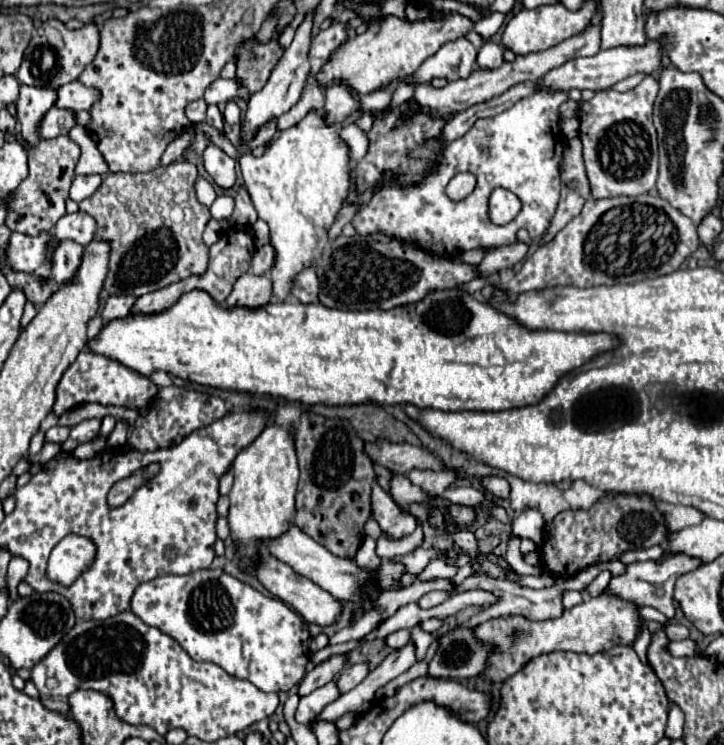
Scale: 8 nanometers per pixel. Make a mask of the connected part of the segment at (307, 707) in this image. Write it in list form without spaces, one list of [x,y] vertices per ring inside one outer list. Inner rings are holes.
[[[335,681],[331,683],[325,683],[323,687],[315,689],[311,695],[305,695],[299,699],[299,707],[297,707],[297,713],[295,713],[295,719],[299,723],[307,723],[309,719],[313,719],[315,715],[319,715],[319,711],[331,703],[333,699],[339,697],[339,689],[335,685]]]

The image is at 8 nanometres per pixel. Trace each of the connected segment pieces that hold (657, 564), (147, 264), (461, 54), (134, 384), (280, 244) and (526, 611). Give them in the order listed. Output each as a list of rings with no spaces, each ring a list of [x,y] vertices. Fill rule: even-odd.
[[[685,554],[671,555],[661,561],[645,561],[645,563],[633,563],[633,565],[627,565],[627,573],[625,575],[619,575],[619,577],[613,577],[607,591],[605,593],[611,593],[611,595],[619,595],[627,601],[633,601],[637,605],[649,605],[649,607],[655,607],[659,609],[669,621],[675,617],[675,607],[673,607],[673,587],[675,587],[675,581],[679,575],[683,573],[689,573],[693,569],[697,569],[701,563],[699,559],[687,559]]]
[[[175,161],[149,173],[107,173],[99,191],[79,203],[79,209],[97,221],[95,239],[111,241],[109,275],[103,287],[109,295],[141,297],[207,269],[209,247],[201,235],[211,213],[195,197],[195,179],[197,167],[187,161]]]
[[[459,37],[455,41],[445,43],[415,73],[401,77],[401,81],[407,85],[419,85],[419,83],[431,83],[431,79],[435,77],[445,77],[447,81],[465,79],[471,75],[475,67],[475,57],[477,49],[465,37]]]
[[[81,351],[79,357],[67,367],[63,373],[59,385],[57,385],[57,395],[55,395],[55,405],[53,405],[53,415],[59,417],[67,409],[81,405],[81,403],[101,403],[101,405],[123,405],[137,409],[141,415],[147,413],[147,407],[155,401],[159,387],[149,381],[147,377],[127,369],[125,365],[107,359],[103,355],[95,355],[89,351]]]
[[[309,111],[297,125],[285,129],[263,157],[241,155],[239,167],[243,181],[259,213],[269,225],[271,245],[275,247],[275,267],[271,267],[273,295],[285,299],[291,293],[295,275],[315,265],[327,245],[329,227],[351,187],[349,147],[339,135],[341,125],[327,125],[323,111]]]
[[[473,565],[473,567],[475,567],[475,575],[471,575],[469,579],[465,579],[465,581],[463,581],[463,583],[461,583],[461,585],[459,585],[457,589],[455,589],[455,593],[461,593],[461,591],[471,591],[471,589],[485,589],[485,591],[491,591],[491,593],[495,593],[495,595],[499,595],[499,599],[501,599],[501,601],[499,601],[497,605],[491,605],[491,607],[485,609],[483,612],[480,612],[477,615],[471,617],[468,620],[471,621],[469,625],[465,625],[467,621],[461,624],[464,627],[469,627],[469,628],[475,628],[476,626],[486,621],[489,621],[489,619],[493,619],[493,617],[503,617],[503,615],[523,615],[523,617],[527,617],[527,619],[531,619],[531,621],[545,621],[545,619],[557,619],[559,615],[563,615],[563,603],[561,603],[561,597],[563,597],[563,593],[565,593],[565,591],[569,591],[571,587],[577,587],[577,585],[589,585],[589,583],[591,583],[591,581],[593,581],[593,579],[597,577],[597,573],[605,569],[605,565],[593,565],[593,567],[589,567],[589,569],[585,569],[585,571],[581,571],[581,573],[579,573],[579,575],[575,575],[575,577],[567,577],[567,579],[559,579],[559,581],[555,581],[555,583],[553,583],[553,587],[549,587],[549,589],[527,589],[527,587],[521,587],[521,585],[517,585],[517,583],[513,583],[513,581],[499,581],[499,579],[493,579],[493,577],[487,577],[487,575],[481,575],[481,573],[479,573],[479,565]]]

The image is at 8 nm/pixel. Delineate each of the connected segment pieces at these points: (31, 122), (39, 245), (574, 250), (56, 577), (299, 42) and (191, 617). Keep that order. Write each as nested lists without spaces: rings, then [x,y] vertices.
[[[21,85],[21,95],[17,99],[17,121],[21,123],[23,141],[29,147],[35,147],[35,143],[39,143],[41,137],[37,135],[37,127],[43,115],[55,105],[55,99],[55,91],[47,87]]]
[[[43,231],[43,235],[23,235],[11,233],[7,259],[15,271],[37,271],[43,267],[43,259],[47,259],[47,247],[51,247],[51,231]]]
[[[645,193],[635,199],[589,199],[575,219],[523,261],[523,269],[509,283],[487,285],[481,295],[489,299],[493,287],[505,289],[515,299],[519,293],[557,285],[593,287],[643,281],[677,271],[697,247],[701,243],[691,219],[659,197]]]
[[[83,535],[63,537],[51,551],[47,563],[47,577],[59,585],[69,587],[75,579],[85,573],[95,559],[95,543]]]
[[[309,11],[303,19],[303,23],[295,29],[295,37],[291,41],[291,45],[285,49],[283,57],[279,59],[279,63],[275,65],[267,85],[251,95],[249,99],[249,109],[245,113],[245,121],[243,121],[243,139],[251,139],[257,131],[257,127],[261,127],[265,121],[269,121],[271,117],[277,117],[277,115],[283,115],[285,111],[289,111],[301,97],[301,91],[307,83],[307,77],[309,77],[309,47],[311,47],[311,27],[313,27],[313,15],[315,11]]]
[[[201,569],[187,575],[163,575],[153,581],[141,583],[131,597],[131,611],[147,625],[161,629],[171,635],[195,661],[211,661],[223,667],[237,679],[251,681],[261,691],[289,691],[303,675],[309,651],[309,629],[307,623],[283,601],[263,595],[259,589],[243,583],[221,569]]]

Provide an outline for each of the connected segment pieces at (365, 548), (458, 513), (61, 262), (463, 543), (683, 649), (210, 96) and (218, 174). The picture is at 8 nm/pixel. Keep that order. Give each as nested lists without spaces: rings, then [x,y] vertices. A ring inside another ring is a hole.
[[[371,537],[363,539],[363,543],[355,555],[355,563],[357,563],[357,567],[363,567],[367,571],[375,571],[375,567],[379,567],[381,559],[375,553],[375,539],[371,539]]]
[[[453,505],[453,507],[449,509],[449,515],[453,517],[453,521],[455,521],[457,527],[467,527],[467,525],[471,525],[471,523],[473,523],[473,517],[475,517],[475,513],[473,513],[471,507],[461,507],[461,505]]]
[[[65,239],[63,243],[59,243],[59,247],[55,247],[53,255],[51,255],[51,277],[63,285],[65,281],[69,281],[77,267],[79,267],[79,259],[83,255],[83,245]]]
[[[453,531],[451,537],[453,537],[453,541],[459,545],[461,551],[465,551],[465,553],[469,553],[469,555],[477,555],[477,553],[479,553],[479,551],[477,551],[477,539],[475,539],[473,531]]]
[[[683,639],[683,641],[669,641],[669,653],[673,657],[691,657],[691,655],[699,655],[701,649],[697,647],[695,641],[691,639]]]
[[[215,79],[207,87],[207,91],[203,95],[203,99],[209,105],[211,103],[225,103],[225,101],[231,101],[235,97],[241,97],[241,99],[247,101],[249,99],[249,93],[247,93],[247,89],[243,91],[243,87],[237,81],[233,81],[233,79]]]
[[[209,143],[203,151],[203,165],[207,173],[215,179],[217,185],[223,189],[229,189],[235,185],[235,159],[231,159],[227,153],[223,153],[217,145]]]

